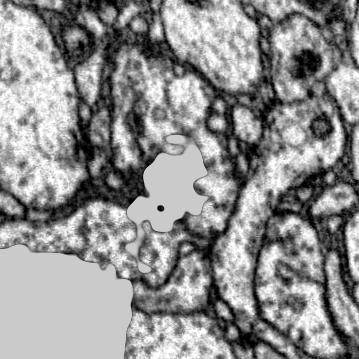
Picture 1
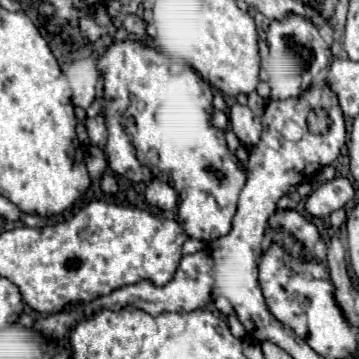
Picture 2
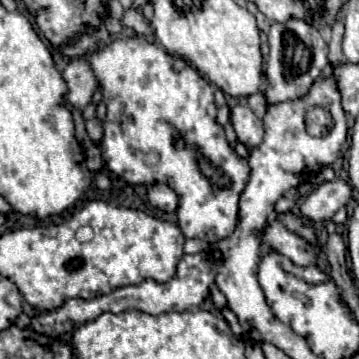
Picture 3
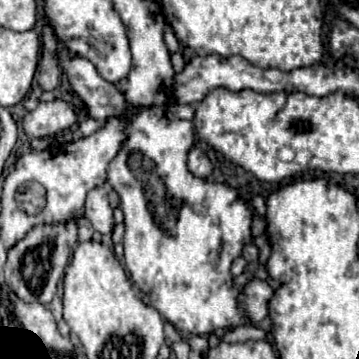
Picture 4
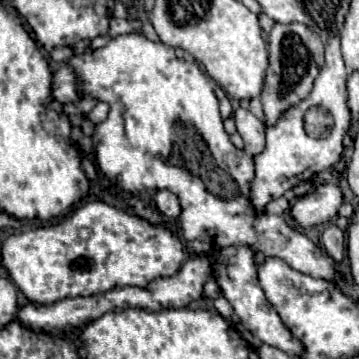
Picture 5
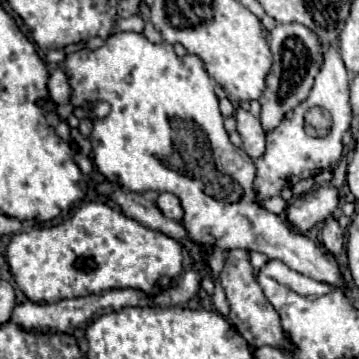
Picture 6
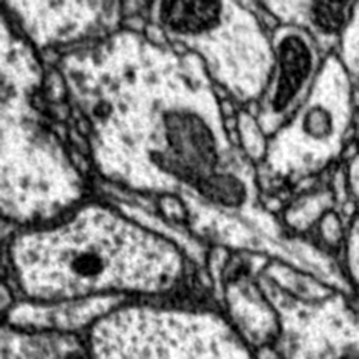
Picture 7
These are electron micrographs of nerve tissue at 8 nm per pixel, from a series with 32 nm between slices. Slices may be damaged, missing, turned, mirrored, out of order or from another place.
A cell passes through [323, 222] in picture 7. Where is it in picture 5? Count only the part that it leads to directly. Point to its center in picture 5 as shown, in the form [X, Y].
[334, 242]

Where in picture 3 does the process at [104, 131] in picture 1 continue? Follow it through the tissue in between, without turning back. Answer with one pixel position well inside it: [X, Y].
[94, 126]

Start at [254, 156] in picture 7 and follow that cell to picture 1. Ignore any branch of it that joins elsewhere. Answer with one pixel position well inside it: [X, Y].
[247, 128]

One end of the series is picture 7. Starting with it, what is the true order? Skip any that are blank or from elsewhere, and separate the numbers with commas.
7, 6, 5, 4, 3, 2, 1

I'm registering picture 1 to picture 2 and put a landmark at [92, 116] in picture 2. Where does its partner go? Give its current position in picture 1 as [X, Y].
[95, 113]

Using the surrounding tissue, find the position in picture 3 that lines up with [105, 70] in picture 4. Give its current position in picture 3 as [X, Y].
[281, 265]

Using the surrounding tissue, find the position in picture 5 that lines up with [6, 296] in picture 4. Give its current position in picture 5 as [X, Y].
[315, 20]

